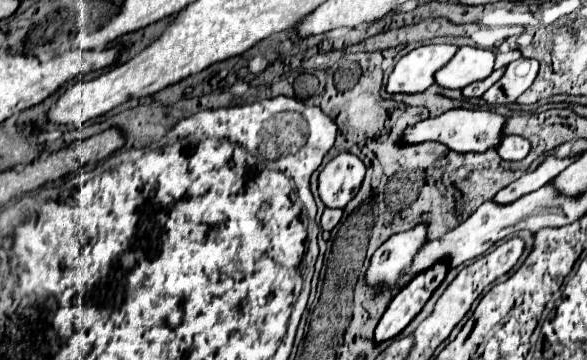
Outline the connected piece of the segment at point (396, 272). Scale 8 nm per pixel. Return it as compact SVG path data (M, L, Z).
M417 224L407 232L393 234L387 238L371 256L369 268L365 272L367 286L387 286L395 290L401 274L409 268L417 256L417 252L427 244L427 224Z

